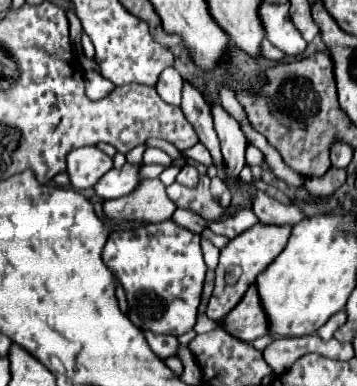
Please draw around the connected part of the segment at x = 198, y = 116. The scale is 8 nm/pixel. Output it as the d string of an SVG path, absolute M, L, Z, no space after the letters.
M184 82L184 86L182 86L182 112L186 114L186 120L194 126L200 142L210 150L210 154L216 162L216 168L218 168L218 176L224 178L220 142L218 142L218 136L214 130L214 122L210 118L210 106L192 82Z

